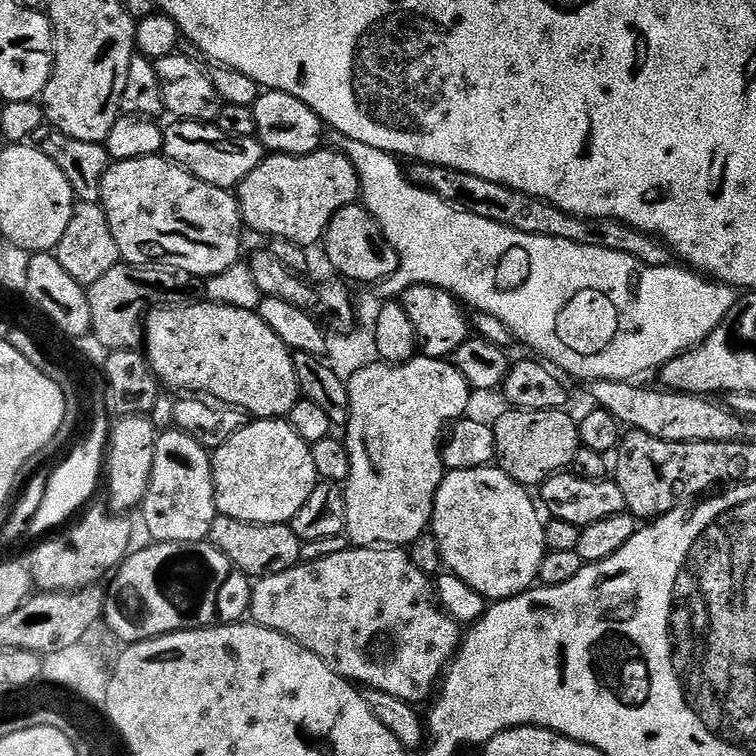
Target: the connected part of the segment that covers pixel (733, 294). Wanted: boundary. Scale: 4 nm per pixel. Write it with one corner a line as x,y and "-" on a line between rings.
329,131
326,140
335,151
350,158
360,179
363,207
367,208
368,213
374,219
380,221
380,229
386,234
390,246
394,246
394,250
400,255
402,277
404,276
405,283
429,284
435,288
441,288
451,292
469,309
494,314
494,318
502,318
502,322
506,322
506,326
510,326
510,330
521,345
529,344
537,352
533,352
537,357
543,358
553,369
559,370
561,373
569,372
576,380
585,380
585,382
627,380
632,382
640,378
636,376
650,371
651,368
652,371
659,370
668,360
681,356
684,352
695,348
697,344
701,344
728,317
728,311
736,305
737,289
711,278
705,278
687,267
649,268
642,262
638,262
638,258
630,258
630,254
602,250
598,246
578,246
578,242
566,242
562,238
542,238
534,234
522,234
518,230
510,230
510,226
502,226
498,222
478,218
478,214
460,211
456,205
448,204
437,192
428,192
425,188
419,188
408,179
405,169
403,167
400,169
401,161
390,152
383,152
374,146
366,146
366,142
354,142
354,138
346,138
340,132

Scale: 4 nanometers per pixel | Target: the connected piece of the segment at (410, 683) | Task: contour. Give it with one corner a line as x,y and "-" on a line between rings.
352,546
346,552
330,554
321,560
301,562
282,574
261,576
252,584
251,619
264,628
284,633
294,642
301,644
306,650
318,654
318,658
322,658
322,662
326,662
337,674
349,682
355,682
357,685
364,684
365,689
373,688
379,692
394,694
394,698
402,698
409,702
421,702
420,700
424,699
427,701
433,695
437,685
441,683
448,665
452,663
452,657
456,655
456,649
459,648
462,639
462,628
455,620
445,614
443,608
438,606
438,601
434,595
434,584
430,576
428,580
427,574
404,552
407,551
400,546
377,546
374,548

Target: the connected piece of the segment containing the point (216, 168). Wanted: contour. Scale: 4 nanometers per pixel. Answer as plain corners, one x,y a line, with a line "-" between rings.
173,119
171,123
172,125
167,125
164,128
163,155
175,164
179,164
181,168
192,172
202,182
206,182
210,186
218,186
229,190
235,189
246,178
246,174
250,174
250,170
254,170
264,161
266,149
260,145
260,141
256,139
255,135
245,136
241,142
239,139
224,133
216,122
203,124
197,120

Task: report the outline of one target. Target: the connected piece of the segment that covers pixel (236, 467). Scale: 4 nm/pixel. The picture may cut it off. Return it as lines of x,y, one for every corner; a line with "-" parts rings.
253,419
230,442
211,453
212,481
216,495
216,510
221,516
238,518
251,524
288,524
302,510
306,498
314,494
318,483
312,445
307,444
287,419

